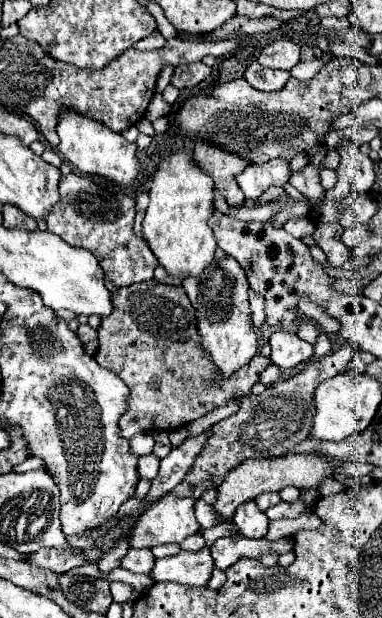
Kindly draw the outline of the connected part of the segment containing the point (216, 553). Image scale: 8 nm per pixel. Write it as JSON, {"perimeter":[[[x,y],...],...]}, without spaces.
{"perimeter":[[[236,536],[236,538],[216,540],[214,546],[210,548],[210,556],[214,558],[214,568],[226,570],[238,558],[244,558],[244,556],[246,558],[260,558],[268,550],[276,550],[278,554],[284,554],[284,552],[290,552],[292,548],[294,548],[294,542],[288,540],[288,538],[268,542],[264,538],[250,540],[250,538],[244,538],[244,536]]]}

